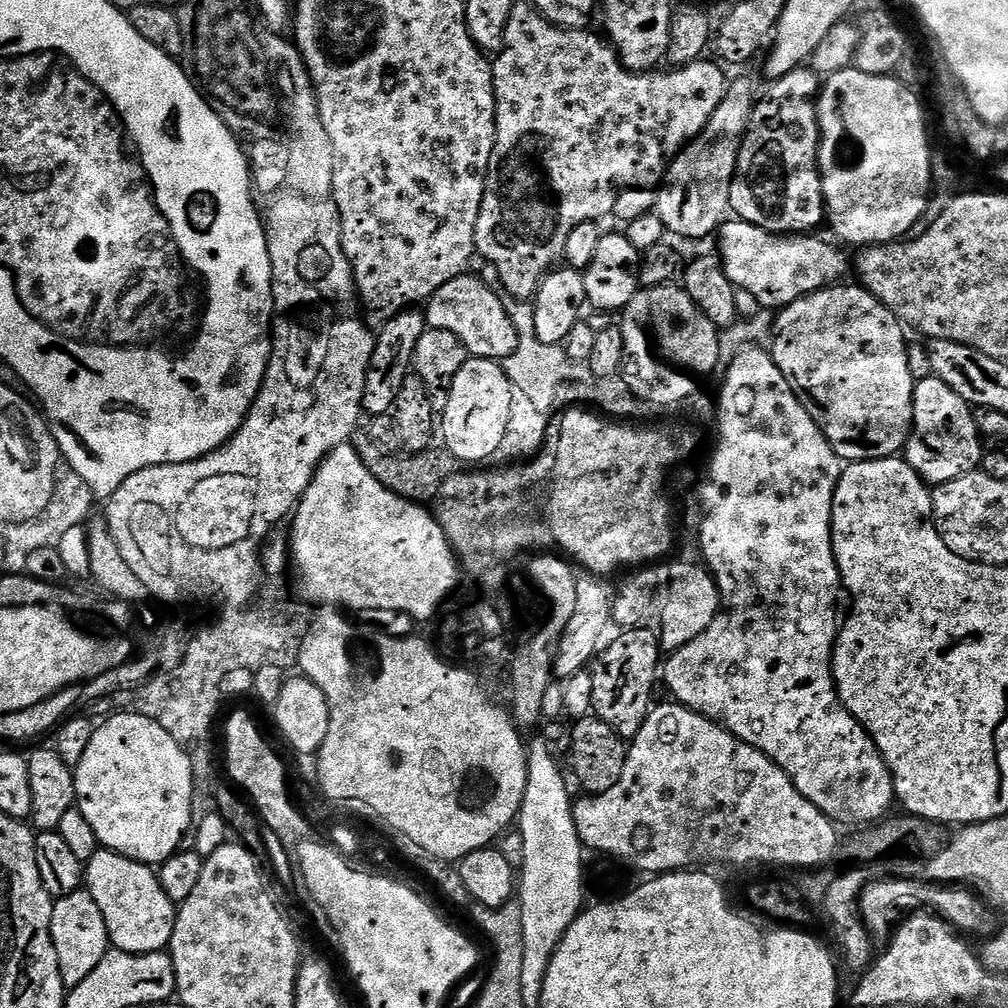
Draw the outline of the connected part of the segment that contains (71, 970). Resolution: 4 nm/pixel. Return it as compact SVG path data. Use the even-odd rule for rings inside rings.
M86 890L61 896L53 903L50 934L54 950L58 950L58 970L62 974L65 989L68 990L78 986L78 982L83 982L110 950L106 918L102 918L98 902L94 902L94 898Z

